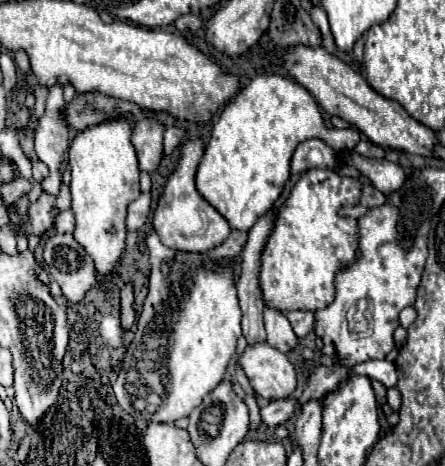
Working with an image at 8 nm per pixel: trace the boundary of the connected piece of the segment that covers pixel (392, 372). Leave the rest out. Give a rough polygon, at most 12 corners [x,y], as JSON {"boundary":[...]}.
{"boundary":[[370,360],[354,366],[358,374],[382,382],[386,388],[398,380],[394,364]]}

